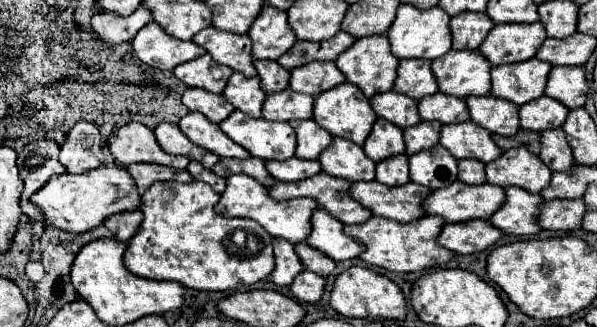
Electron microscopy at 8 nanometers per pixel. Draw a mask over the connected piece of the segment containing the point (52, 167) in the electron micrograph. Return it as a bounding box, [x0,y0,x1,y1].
[17,138,65,222]

